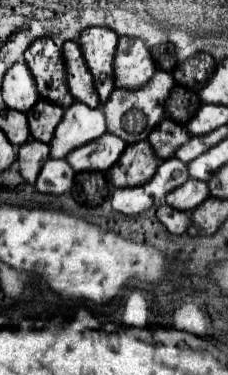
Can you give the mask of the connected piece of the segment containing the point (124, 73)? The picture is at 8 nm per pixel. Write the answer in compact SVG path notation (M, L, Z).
M121 36L115 52L115 88L141 88L153 76L155 66L141 38Z

